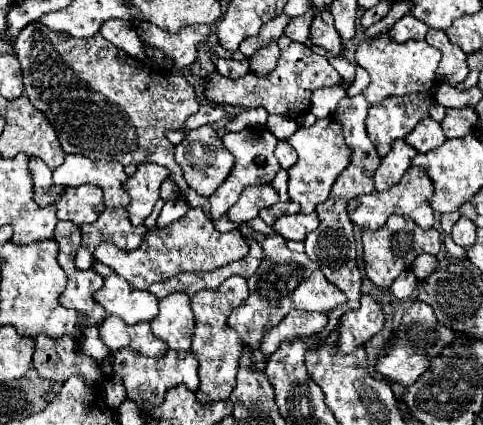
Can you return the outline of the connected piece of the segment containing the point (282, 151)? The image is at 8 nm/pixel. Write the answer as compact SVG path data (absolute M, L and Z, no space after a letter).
M280 141L276 147L276 159L280 161L282 169L290 169L296 163L296 151L288 143Z

